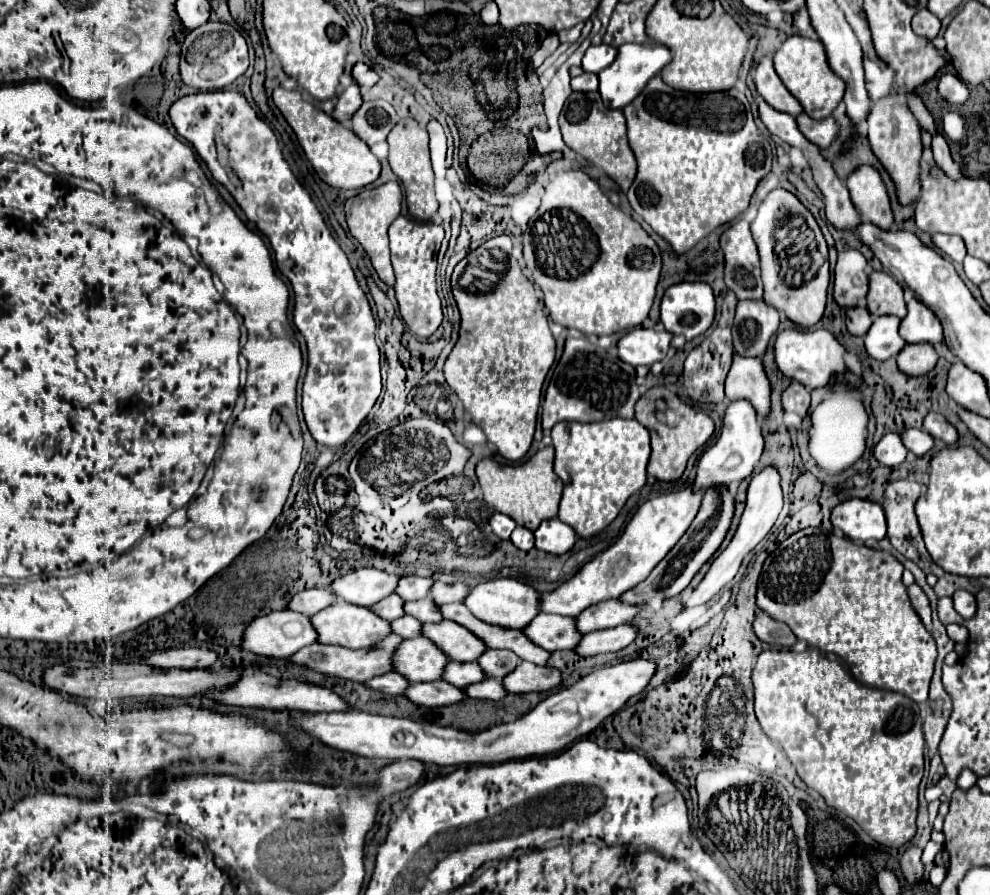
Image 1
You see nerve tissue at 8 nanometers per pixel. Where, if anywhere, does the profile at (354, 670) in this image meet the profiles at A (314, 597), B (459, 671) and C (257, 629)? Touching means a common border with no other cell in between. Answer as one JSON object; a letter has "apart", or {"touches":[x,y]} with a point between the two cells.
{"A":"apart","B":"apart","C":{"touches":[301,648]}}

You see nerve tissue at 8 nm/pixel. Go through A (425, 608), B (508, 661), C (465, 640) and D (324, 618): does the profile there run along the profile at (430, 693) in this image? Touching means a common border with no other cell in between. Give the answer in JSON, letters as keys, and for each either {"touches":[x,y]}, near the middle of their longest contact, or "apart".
{"A":"apart","B":"apart","C":"apart","D":"apart"}

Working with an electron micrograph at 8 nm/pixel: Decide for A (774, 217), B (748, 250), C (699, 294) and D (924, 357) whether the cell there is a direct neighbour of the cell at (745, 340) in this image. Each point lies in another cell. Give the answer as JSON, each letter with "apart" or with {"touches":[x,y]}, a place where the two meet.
{"A":{"touches":[772,305]},"B":{"touches":[750,298]},"C":"apart","D":"apart"}

